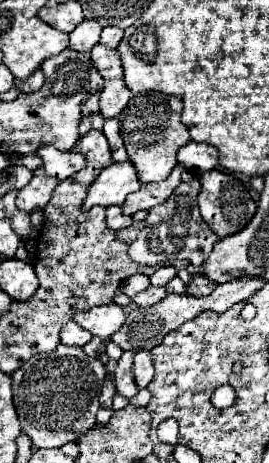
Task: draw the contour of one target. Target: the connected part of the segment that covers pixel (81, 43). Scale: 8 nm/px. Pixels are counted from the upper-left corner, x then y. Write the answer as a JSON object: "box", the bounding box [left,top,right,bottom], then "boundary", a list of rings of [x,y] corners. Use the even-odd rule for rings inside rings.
{"box":[69,20,101,52],"boundary":[[[83,20],[71,34],[69,34],[69,48],[77,52],[89,52],[99,42],[101,26],[97,20]]]}

